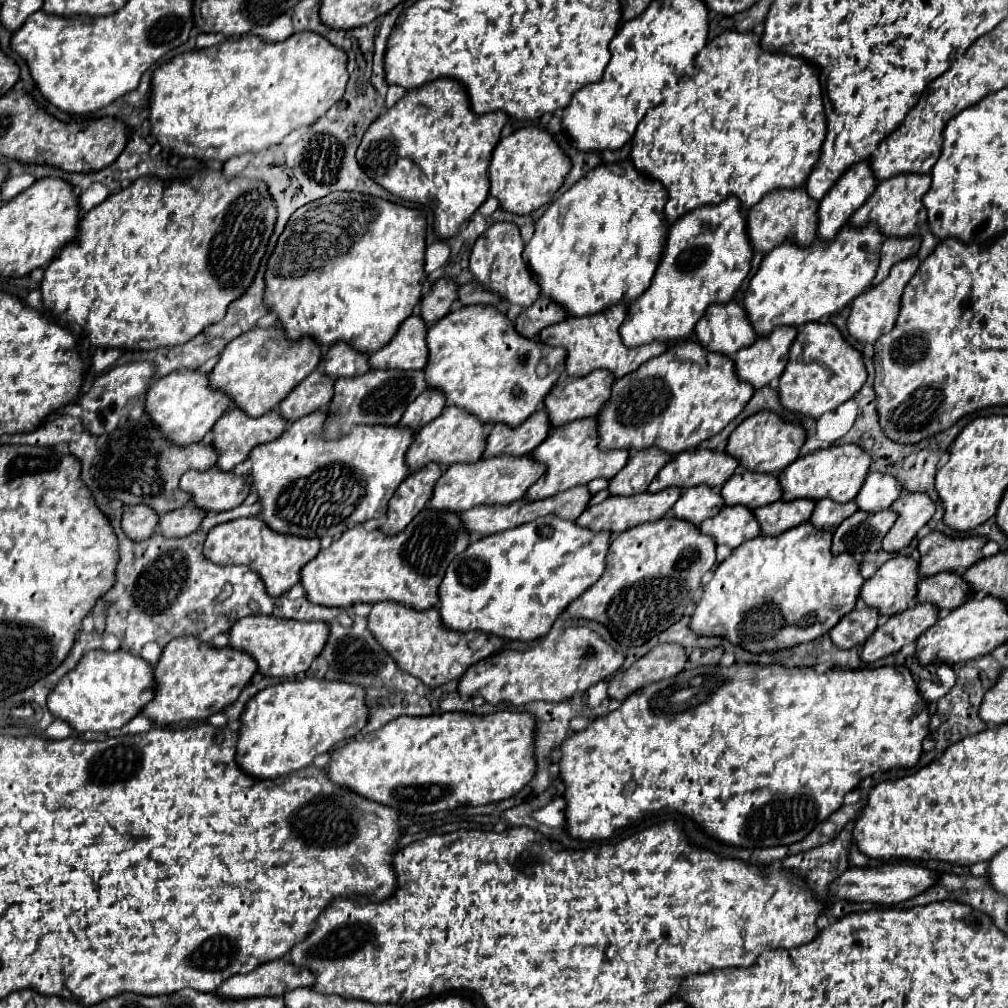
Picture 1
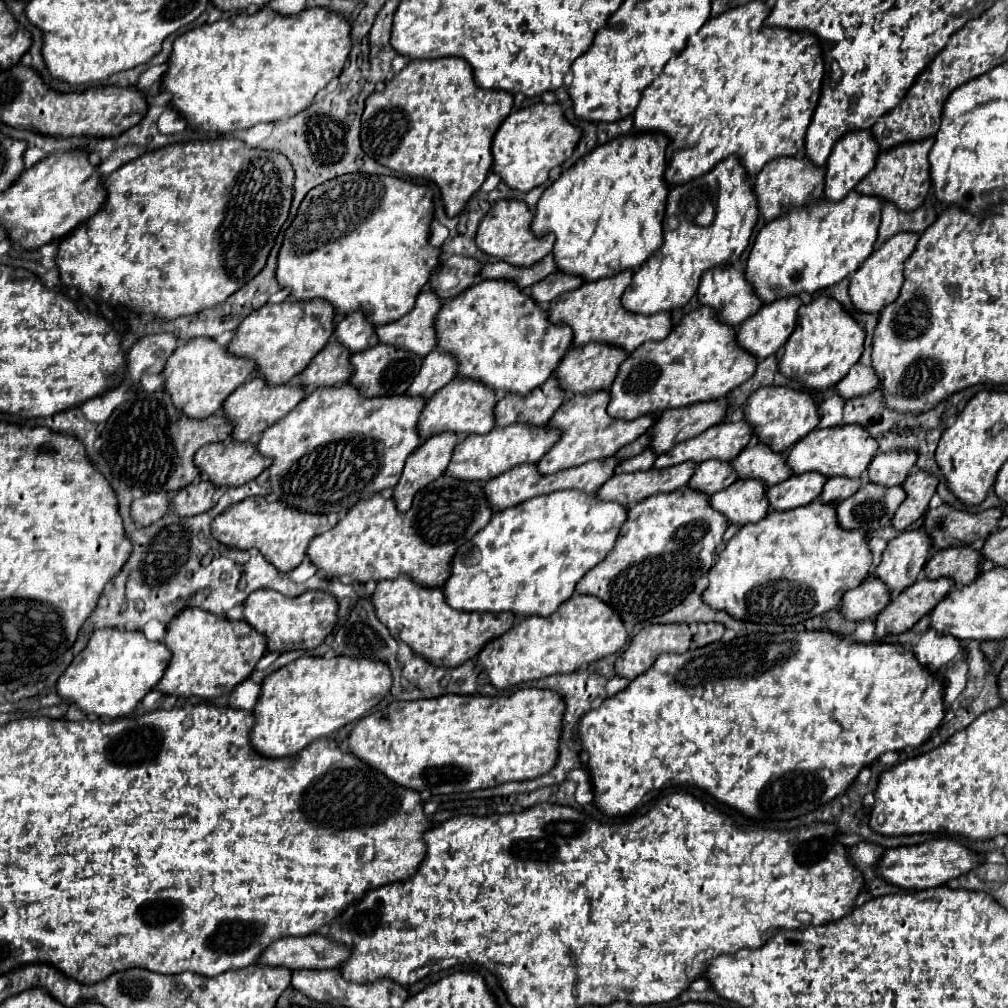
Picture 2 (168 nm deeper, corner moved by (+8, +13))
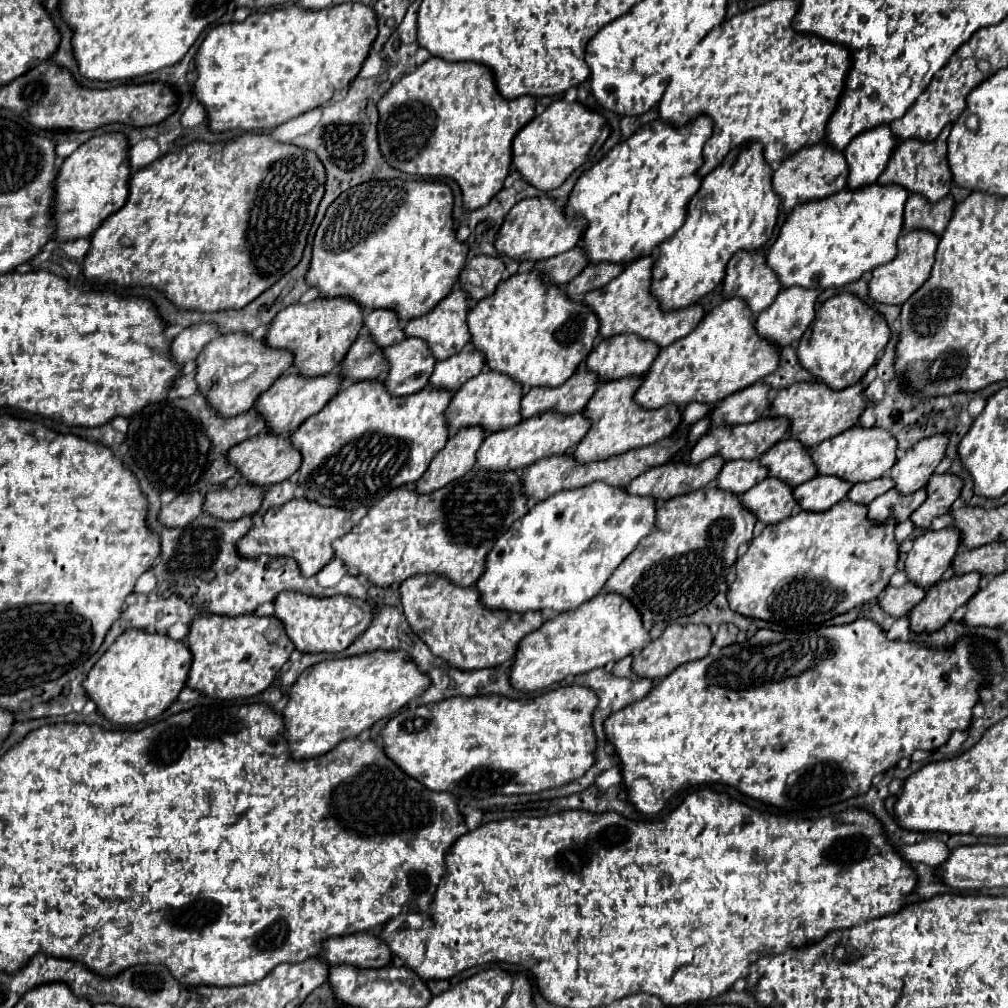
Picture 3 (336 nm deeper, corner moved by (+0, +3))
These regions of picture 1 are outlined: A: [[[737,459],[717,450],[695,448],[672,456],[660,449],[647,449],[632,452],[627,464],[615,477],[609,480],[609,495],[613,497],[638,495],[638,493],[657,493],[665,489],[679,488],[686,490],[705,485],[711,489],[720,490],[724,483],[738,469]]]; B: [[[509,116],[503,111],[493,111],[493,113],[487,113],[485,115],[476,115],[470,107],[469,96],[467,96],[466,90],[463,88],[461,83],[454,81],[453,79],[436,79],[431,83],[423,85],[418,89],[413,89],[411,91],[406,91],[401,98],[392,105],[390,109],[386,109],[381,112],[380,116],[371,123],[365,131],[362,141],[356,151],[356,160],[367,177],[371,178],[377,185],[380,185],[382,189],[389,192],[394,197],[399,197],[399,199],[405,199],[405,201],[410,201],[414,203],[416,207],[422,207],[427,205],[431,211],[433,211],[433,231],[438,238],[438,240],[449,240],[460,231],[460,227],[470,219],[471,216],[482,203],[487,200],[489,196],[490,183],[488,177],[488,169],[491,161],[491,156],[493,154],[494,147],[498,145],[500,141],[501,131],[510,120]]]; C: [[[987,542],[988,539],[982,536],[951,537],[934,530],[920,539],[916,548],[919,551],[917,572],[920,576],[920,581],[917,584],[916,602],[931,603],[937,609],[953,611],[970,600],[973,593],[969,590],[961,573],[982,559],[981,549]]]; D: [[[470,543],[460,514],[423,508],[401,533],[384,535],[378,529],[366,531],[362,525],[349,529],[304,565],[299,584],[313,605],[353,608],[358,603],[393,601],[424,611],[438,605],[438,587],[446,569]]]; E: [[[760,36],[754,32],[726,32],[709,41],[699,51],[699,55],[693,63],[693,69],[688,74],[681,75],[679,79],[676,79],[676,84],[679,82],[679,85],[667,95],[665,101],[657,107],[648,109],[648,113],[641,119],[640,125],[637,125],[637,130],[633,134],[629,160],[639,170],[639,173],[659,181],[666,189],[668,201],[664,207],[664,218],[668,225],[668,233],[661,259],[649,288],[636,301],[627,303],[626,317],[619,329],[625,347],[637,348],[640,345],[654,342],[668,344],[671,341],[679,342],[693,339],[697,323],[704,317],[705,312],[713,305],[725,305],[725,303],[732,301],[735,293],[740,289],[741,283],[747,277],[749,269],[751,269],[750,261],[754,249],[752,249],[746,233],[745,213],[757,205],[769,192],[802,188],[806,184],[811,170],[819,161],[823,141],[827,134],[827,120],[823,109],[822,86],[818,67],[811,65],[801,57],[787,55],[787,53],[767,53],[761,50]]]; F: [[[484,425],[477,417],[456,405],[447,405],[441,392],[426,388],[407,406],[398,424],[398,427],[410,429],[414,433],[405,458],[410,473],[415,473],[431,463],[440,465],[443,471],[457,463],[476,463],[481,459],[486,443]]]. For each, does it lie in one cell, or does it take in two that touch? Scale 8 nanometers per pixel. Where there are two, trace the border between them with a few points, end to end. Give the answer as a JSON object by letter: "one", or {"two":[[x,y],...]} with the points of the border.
{"A":{"two":[[672,456],[650,481],[646,488],[647,491]]},"B":"one","C":{"two":[[960,573],[958,571],[942,571],[920,578]]},"D":"one","E":{"two":[[744,213],[738,200],[731,195],[716,204],[698,206],[686,212],[668,226]]},"F":{"two":[[446,404],[436,417],[427,422],[414,434]]}}

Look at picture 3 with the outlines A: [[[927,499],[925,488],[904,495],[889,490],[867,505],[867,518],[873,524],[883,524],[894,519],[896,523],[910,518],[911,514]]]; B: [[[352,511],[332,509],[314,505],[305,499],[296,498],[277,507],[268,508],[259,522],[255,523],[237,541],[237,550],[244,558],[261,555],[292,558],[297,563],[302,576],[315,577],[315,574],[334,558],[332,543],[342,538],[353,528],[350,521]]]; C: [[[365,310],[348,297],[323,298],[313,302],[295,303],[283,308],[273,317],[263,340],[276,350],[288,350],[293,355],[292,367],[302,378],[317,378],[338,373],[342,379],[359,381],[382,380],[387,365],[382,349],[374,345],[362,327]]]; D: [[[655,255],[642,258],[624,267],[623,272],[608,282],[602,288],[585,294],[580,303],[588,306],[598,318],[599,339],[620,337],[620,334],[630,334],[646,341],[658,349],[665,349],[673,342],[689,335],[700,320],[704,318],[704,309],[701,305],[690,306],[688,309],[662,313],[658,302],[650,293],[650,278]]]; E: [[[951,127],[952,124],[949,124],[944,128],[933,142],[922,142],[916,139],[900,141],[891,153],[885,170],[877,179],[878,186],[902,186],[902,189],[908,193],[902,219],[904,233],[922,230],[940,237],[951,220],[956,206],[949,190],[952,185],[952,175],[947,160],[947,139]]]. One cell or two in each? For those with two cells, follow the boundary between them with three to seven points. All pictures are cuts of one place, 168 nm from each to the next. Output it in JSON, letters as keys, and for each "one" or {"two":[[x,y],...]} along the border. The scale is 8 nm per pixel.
{"A":"one","B":"one","C":{"two":[[362,327],[342,357],[336,369],[337,371]]},"D":"one","E":{"two":[[908,193],[916,193],[923,196],[931,204],[949,195]]}}

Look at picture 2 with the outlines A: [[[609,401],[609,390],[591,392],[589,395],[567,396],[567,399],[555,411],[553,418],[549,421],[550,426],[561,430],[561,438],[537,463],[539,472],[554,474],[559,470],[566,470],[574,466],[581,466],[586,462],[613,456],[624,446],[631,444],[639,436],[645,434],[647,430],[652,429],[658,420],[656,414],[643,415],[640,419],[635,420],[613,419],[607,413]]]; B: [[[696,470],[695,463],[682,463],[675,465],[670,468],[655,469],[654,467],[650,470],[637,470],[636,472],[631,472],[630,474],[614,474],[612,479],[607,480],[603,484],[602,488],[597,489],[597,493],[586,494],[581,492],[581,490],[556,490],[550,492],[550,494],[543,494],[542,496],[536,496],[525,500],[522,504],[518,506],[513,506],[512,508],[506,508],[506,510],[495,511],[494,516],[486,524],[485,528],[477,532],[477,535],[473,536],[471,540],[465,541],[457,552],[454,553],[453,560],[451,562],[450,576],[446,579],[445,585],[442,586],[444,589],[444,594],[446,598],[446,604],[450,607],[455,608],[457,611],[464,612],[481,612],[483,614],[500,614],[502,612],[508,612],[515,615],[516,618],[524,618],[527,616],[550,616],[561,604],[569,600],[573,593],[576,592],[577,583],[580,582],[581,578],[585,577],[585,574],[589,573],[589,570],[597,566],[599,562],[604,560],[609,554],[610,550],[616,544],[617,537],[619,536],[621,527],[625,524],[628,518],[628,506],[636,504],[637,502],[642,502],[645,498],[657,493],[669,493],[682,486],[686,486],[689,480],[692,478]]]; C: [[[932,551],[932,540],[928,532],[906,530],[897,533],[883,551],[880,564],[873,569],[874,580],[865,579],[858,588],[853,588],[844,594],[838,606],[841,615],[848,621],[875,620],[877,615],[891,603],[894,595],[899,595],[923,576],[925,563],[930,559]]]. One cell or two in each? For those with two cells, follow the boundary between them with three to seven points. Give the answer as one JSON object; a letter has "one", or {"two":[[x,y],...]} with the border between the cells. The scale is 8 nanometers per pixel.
{"A":"one","B":{"two":[[597,493],[596,495],[600,499],[617,501],[627,506]]},"C":{"two":[[874,577],[878,577],[893,595]]}}

